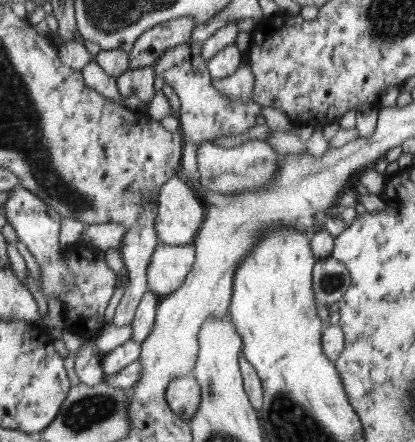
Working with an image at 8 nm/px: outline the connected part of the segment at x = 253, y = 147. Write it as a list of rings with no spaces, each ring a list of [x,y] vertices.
[[[257,139],[231,148],[214,146],[208,142],[201,143],[196,150],[196,160],[198,161],[198,174],[200,174],[198,180],[200,188],[228,194],[264,187],[266,183],[272,181],[278,169],[278,163],[280,163],[276,150],[266,141]]]

